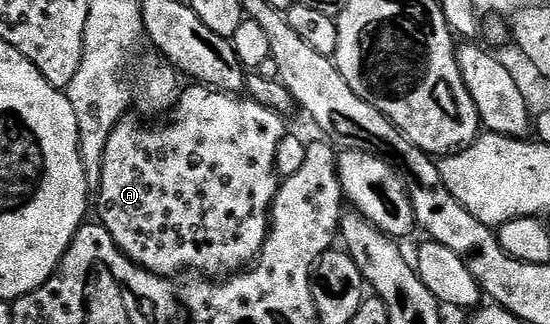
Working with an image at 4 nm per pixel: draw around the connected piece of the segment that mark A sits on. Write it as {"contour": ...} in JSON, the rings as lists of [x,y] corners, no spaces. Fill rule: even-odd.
{"contour":[[[191,85],[184,90],[169,112],[171,120],[168,123],[155,123],[150,127],[139,119],[134,119],[134,114],[128,113],[119,120],[119,124],[109,133],[109,141],[105,145],[105,157],[101,165],[101,181],[97,188],[99,194],[98,222],[109,229],[109,237],[129,257],[147,271],[155,275],[179,277],[184,273],[198,273],[203,277],[227,277],[232,273],[238,273],[248,265],[256,262],[257,256],[263,250],[263,243],[267,240],[267,233],[271,221],[271,206],[275,200],[275,194],[279,191],[281,176],[275,170],[275,158],[277,157],[277,145],[287,138],[289,128],[288,120],[277,114],[273,109],[267,109],[255,99],[240,97],[235,93],[217,91],[206,85]]]}

